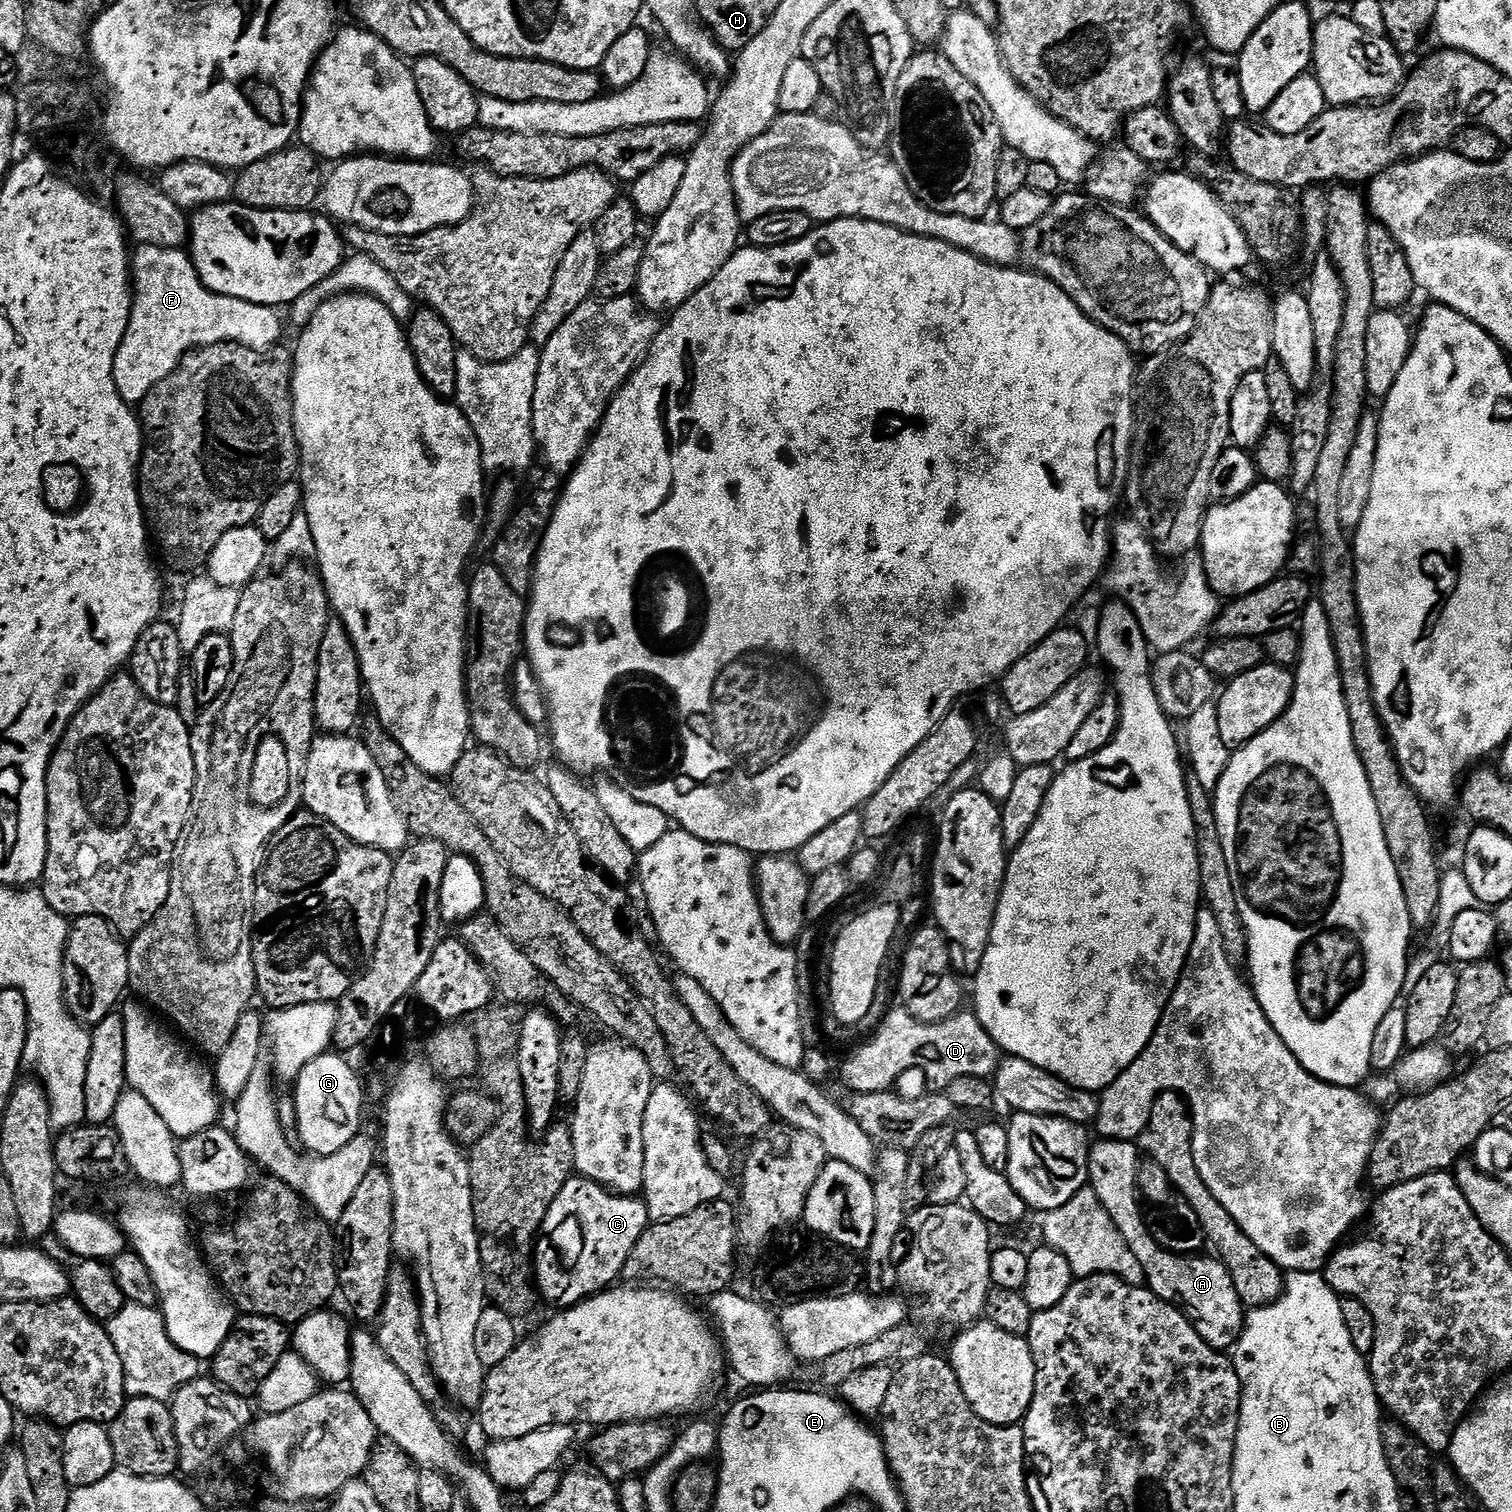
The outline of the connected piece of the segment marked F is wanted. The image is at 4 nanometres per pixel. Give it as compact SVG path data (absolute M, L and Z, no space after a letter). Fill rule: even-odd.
M141 244L131 253L132 313L114 358L114 382L127 404L139 406L193 348L208 344L241 344L259 352L277 347L284 328L275 307L251 304L212 292L202 282L184 248ZM137 251L137 252L136 252Z

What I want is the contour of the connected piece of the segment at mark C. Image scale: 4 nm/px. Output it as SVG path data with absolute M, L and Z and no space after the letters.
M573 1174L558 1198L550 1202L534 1241L534 1287L539 1299L563 1310L615 1285L621 1279L630 1250L634 1250L649 1223L648 1207L639 1195L613 1194L598 1182Z

